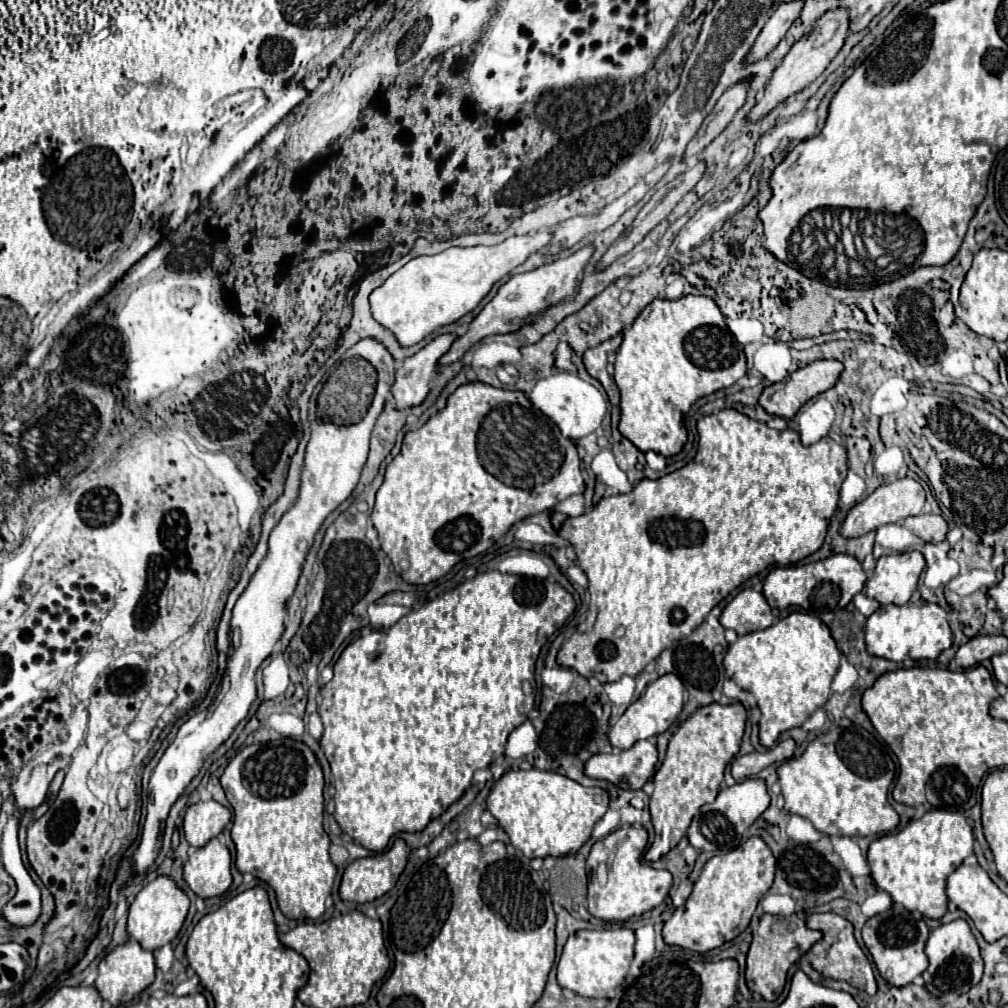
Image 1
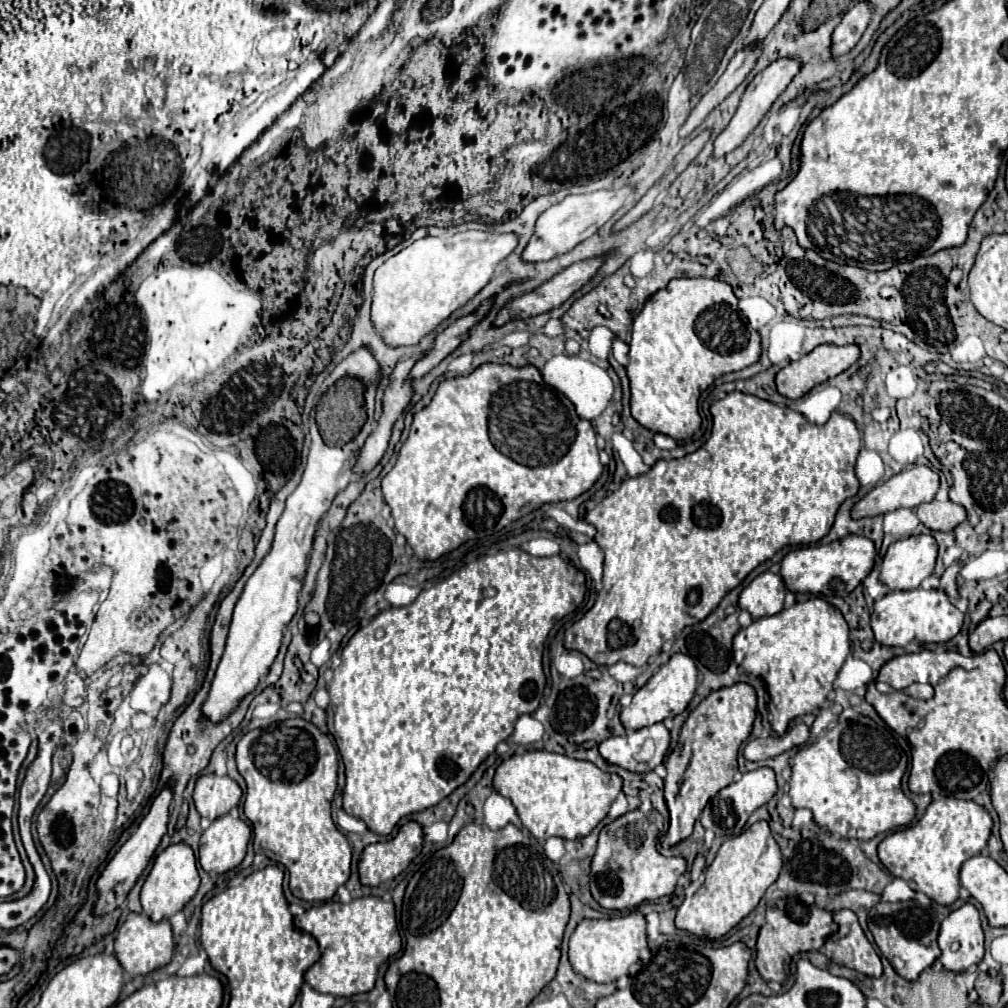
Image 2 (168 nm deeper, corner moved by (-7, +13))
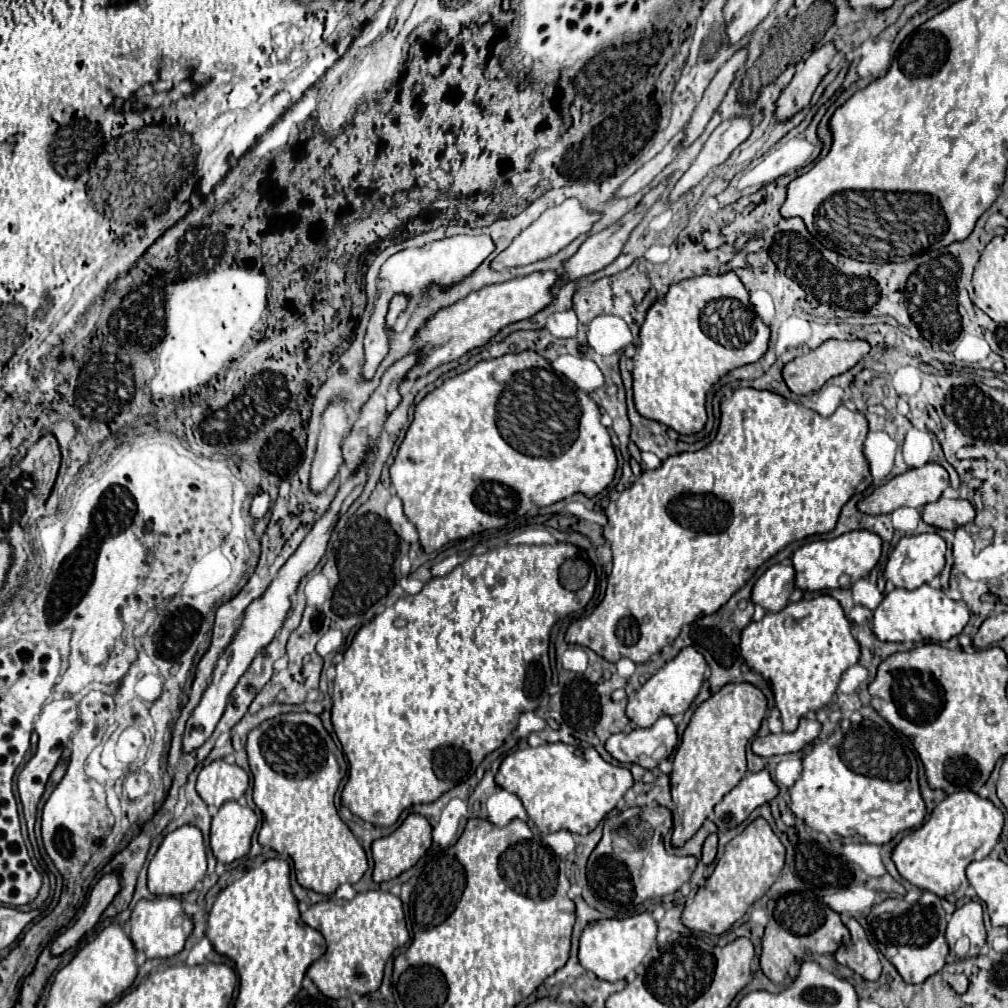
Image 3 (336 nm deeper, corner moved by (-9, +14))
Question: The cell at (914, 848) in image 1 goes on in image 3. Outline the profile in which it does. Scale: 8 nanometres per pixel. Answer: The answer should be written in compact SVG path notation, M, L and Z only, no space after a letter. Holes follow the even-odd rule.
M960 790L944 798L930 814L930 818L908 836L904 836L892 850L892 860L904 880L928 890L948 902L956 902L968 888L966 866L972 860L986 858L996 846L1004 826L1004 814L974 792Z

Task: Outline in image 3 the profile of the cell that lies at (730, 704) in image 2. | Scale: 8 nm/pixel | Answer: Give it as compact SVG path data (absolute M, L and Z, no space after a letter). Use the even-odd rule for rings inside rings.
M748 682L726 684L720 692L698 706L684 730L670 774L672 800L676 805L673 826L682 827L682 832L672 834L674 846L684 846L684 842L698 832L712 808L742 780L746 772L746 744L758 732L764 714L766 698Z

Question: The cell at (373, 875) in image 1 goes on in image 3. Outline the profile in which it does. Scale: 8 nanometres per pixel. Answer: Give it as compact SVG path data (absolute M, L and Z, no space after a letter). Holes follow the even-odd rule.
M410 814L390 836L372 842L374 882L386 882L412 868L432 844L432 826L420 814Z

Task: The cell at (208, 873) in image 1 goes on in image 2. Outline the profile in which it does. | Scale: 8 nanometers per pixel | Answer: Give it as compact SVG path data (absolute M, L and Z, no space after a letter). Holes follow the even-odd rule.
M222 815L202 833L200 839L200 865L212 875L226 873L238 867L248 849L250 825L232 815Z

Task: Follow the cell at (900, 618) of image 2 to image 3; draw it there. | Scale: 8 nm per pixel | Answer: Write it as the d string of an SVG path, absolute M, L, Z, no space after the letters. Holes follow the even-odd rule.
M922 584L916 590L896 588L886 594L880 606L874 610L872 630L882 642L946 642L964 630L968 618L970 614L964 602L954 602L942 590Z

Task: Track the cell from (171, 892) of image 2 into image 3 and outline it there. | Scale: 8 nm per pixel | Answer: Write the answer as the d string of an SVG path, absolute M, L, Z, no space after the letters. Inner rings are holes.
M182 826L182 828L176 828L174 832L166 834L158 852L150 860L148 890L156 898L184 896L184 894L192 892L198 882L202 882L204 874L206 874L206 850L204 850L202 832L194 826Z

